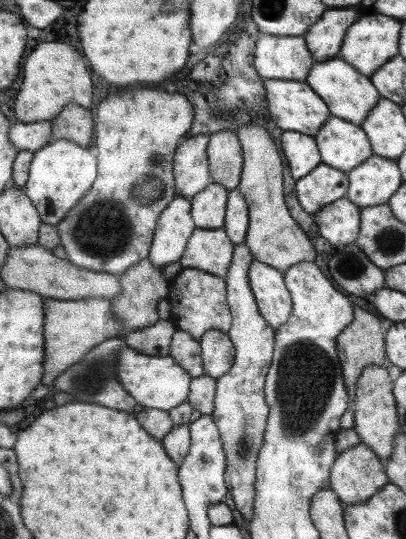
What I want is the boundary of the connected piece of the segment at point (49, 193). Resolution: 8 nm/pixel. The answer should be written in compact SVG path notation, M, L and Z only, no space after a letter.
M58 139L34 153L29 180L23 191L31 198L32 204L35 204L42 222L57 225L91 191L94 178L96 178L96 156L75 141Z

